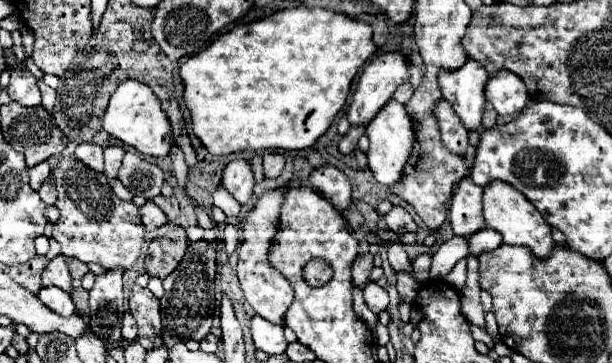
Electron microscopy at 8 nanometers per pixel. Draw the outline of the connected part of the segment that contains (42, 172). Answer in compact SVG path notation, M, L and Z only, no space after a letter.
M42 161L42 163L34 165L34 167L30 169L30 187L34 187L34 189L38 191L38 187L40 187L42 181L50 175L50 171L52 171L52 167L50 167L48 161Z

